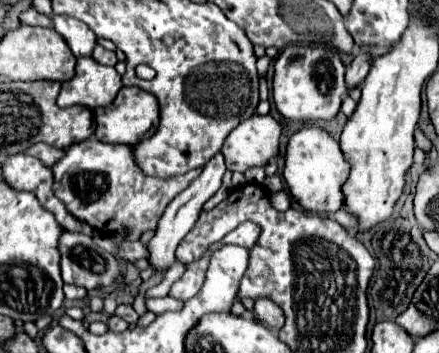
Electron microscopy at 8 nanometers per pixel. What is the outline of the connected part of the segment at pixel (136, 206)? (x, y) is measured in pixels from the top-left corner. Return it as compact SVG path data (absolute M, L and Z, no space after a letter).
M90 136L86 142L78 142L76 146L70 146L64 154L64 158L60 162L54 164L52 168L54 172L54 194L56 198L66 206L66 210L70 212L70 216L74 216L80 222L90 224L96 232L100 234L116 234L120 230L126 230L126 238L130 242L140 240L140 236L148 230L156 230L158 228L158 218L162 218L166 206L172 202L174 196L178 196L186 186L190 186L190 182L194 178L198 178L198 174L202 172L202 168L198 170L190 170L190 174L182 174L178 178L154 178L154 176L144 176L140 166L136 164L132 146L128 144L106 144L96 140L94 136Z

